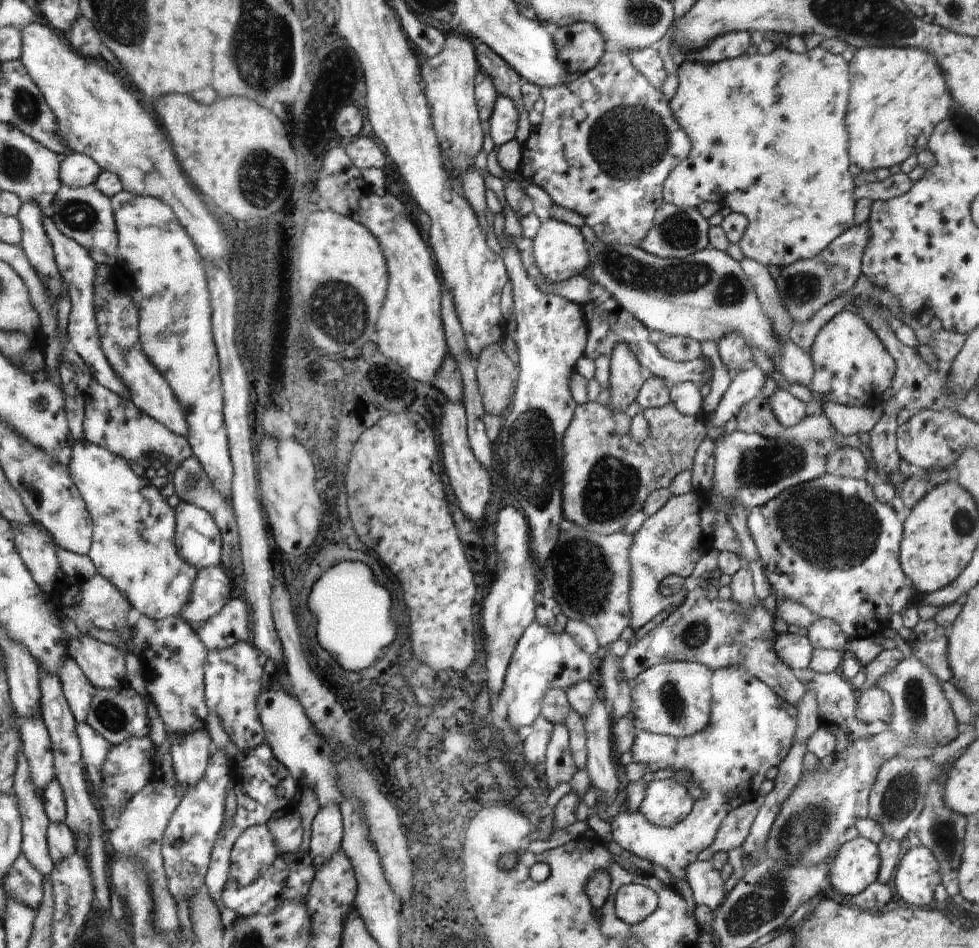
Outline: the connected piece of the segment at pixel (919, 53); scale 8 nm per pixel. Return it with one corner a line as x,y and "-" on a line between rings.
864,46
849,62
850,98
846,110
846,132
850,136
848,157
861,171
898,166
906,158
927,149
934,128
950,114
954,98
938,60
922,48

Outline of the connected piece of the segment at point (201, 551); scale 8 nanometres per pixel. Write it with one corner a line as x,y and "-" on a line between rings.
181,502
176,508
176,550
180,556
200,571
205,567
219,566
222,562
222,532
210,512
191,503

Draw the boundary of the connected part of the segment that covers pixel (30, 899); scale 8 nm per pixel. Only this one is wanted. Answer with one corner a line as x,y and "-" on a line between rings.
21,854
10,868
9,875
1,881
8,897
16,898
35,912
43,899
43,879
40,870

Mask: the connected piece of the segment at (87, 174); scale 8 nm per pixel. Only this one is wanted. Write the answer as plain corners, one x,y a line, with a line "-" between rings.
65,155
61,164
61,184
75,188
95,185
103,169
90,156

